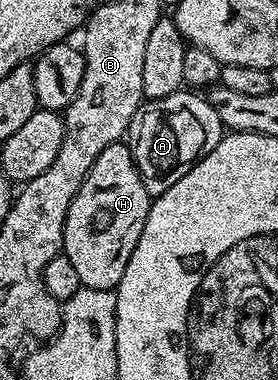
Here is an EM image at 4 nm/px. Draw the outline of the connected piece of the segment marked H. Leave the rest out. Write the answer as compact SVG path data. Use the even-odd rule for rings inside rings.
M128 143L107 146L107 150L95 158L95 166L91 166L83 186L79 186L79 194L75 194L63 226L63 254L71 258L81 287L116 289L123 270L127 270L127 262L131 262L135 242L139 242L139 234L143 234L150 203Z

